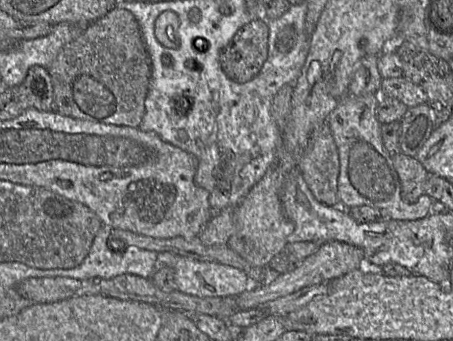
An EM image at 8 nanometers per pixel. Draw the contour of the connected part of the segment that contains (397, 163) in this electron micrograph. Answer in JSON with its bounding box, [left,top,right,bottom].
[393,153,429,204]

